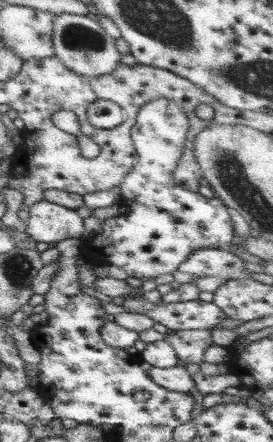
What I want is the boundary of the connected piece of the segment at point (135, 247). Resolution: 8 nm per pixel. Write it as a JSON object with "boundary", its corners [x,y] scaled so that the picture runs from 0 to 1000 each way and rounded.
{"boundary":[[[571,222],[524,235],[495,262],[495,278],[476,292],[487,339],[498,344],[498,367],[440,410],[436,452],[443,466],[462,466],[469,480],[385,493],[370,523],[348,536],[300,545],[289,570],[333,609],[352,600],[410,597],[454,611],[476,629],[568,631],[593,620],[626,620],[648,611],[692,575],[744,561],[824,561],[861,536],[850,498],[839,495],[832,466],[791,443],[740,446],[725,432],[659,425],[630,407],[630,389],[667,355],[674,342],[674,303],[681,303],[681,267],[667,247],[604,222]]]}

